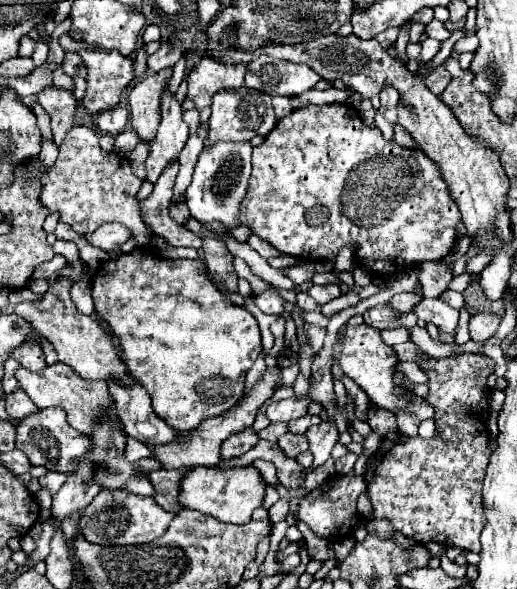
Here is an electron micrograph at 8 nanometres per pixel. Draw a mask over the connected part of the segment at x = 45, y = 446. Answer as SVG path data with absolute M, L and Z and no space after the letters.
M48 407L48 409L38 409L36 413L30 413L28 417L20 419L16 423L16 449L26 453L28 461L32 465L42 465L48 471L60 471L66 473L70 469L76 469L74 459L84 455L88 451L90 439L84 433L76 433L64 417L64 409L60 407Z

